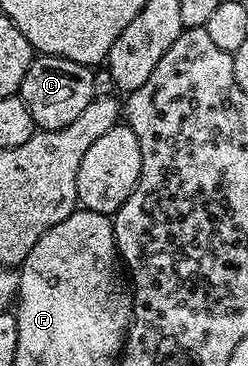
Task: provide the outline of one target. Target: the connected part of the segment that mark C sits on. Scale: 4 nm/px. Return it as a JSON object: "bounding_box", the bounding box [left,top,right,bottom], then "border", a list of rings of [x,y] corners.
{"bounding_box":[20,55,94,132],"border":[[[38,55],[23,74],[20,97],[31,110],[31,118],[38,129],[50,132],[59,130],[63,126],[71,126],[84,108],[93,100],[92,80],[94,69],[92,67],[71,62],[67,58],[58,56]]]}

